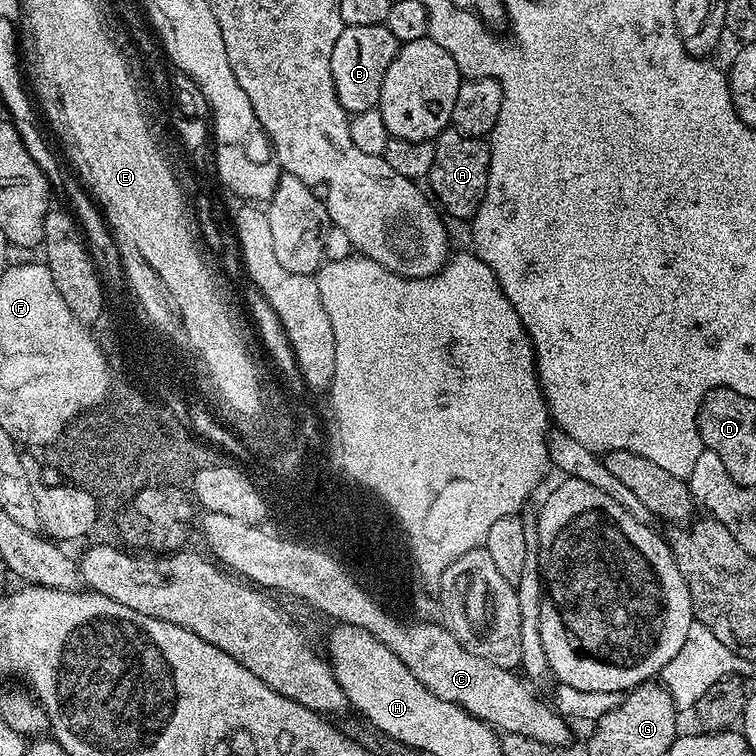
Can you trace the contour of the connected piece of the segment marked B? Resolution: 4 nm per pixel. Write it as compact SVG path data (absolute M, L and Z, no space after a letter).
M384 23L378 26L350 26L338 34L338 42L334 42L334 54L330 54L330 70L334 78L334 90L338 94L338 102L344 111L351 114L377 107L382 94L382 78L386 78L386 70L390 70L390 62L394 62L398 42L394 34L390 34Z

